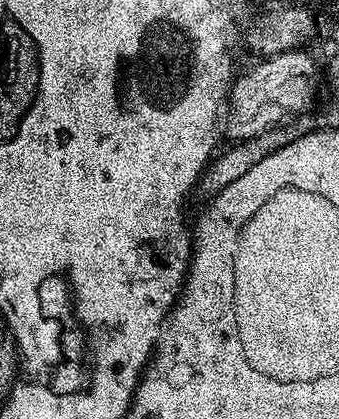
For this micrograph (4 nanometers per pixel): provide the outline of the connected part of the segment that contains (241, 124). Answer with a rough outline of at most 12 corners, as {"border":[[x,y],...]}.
{"border":[[297,49],[261,58],[230,88],[226,135],[281,126],[316,89]]}

